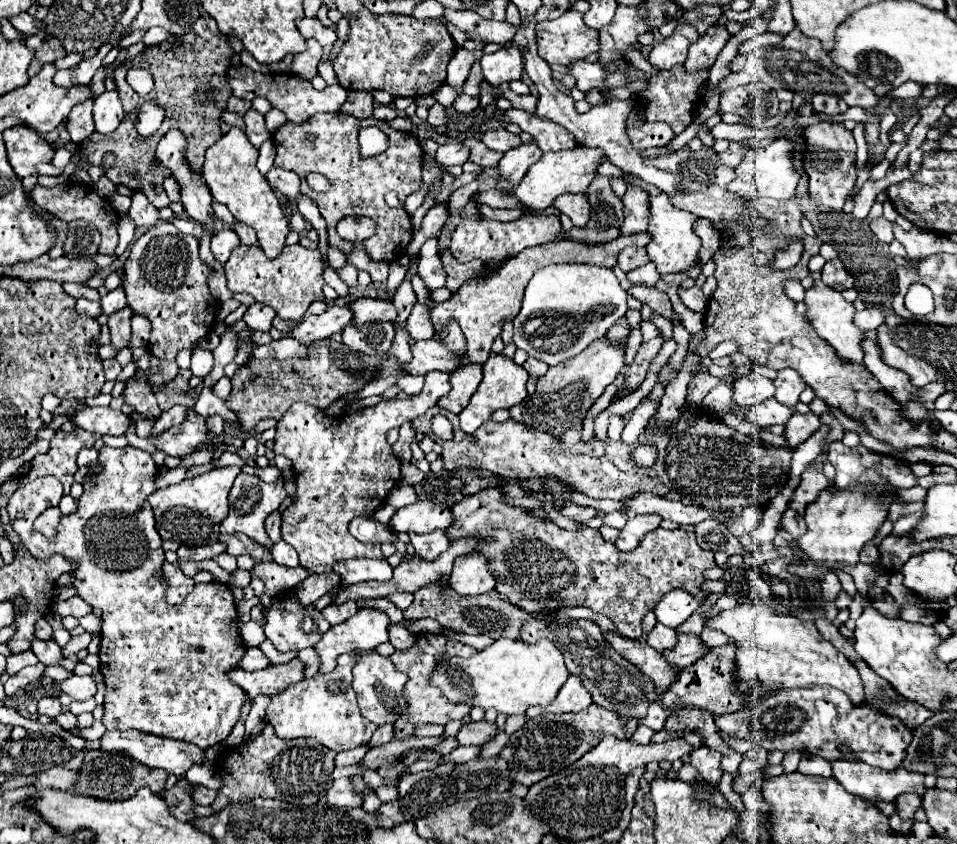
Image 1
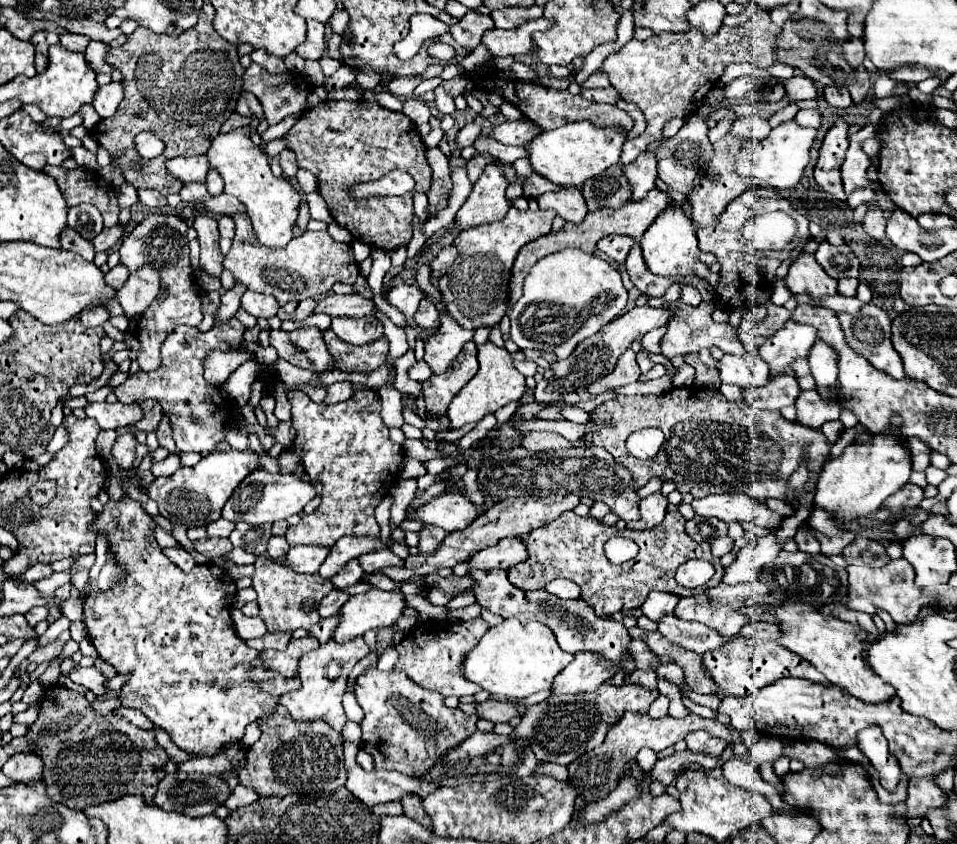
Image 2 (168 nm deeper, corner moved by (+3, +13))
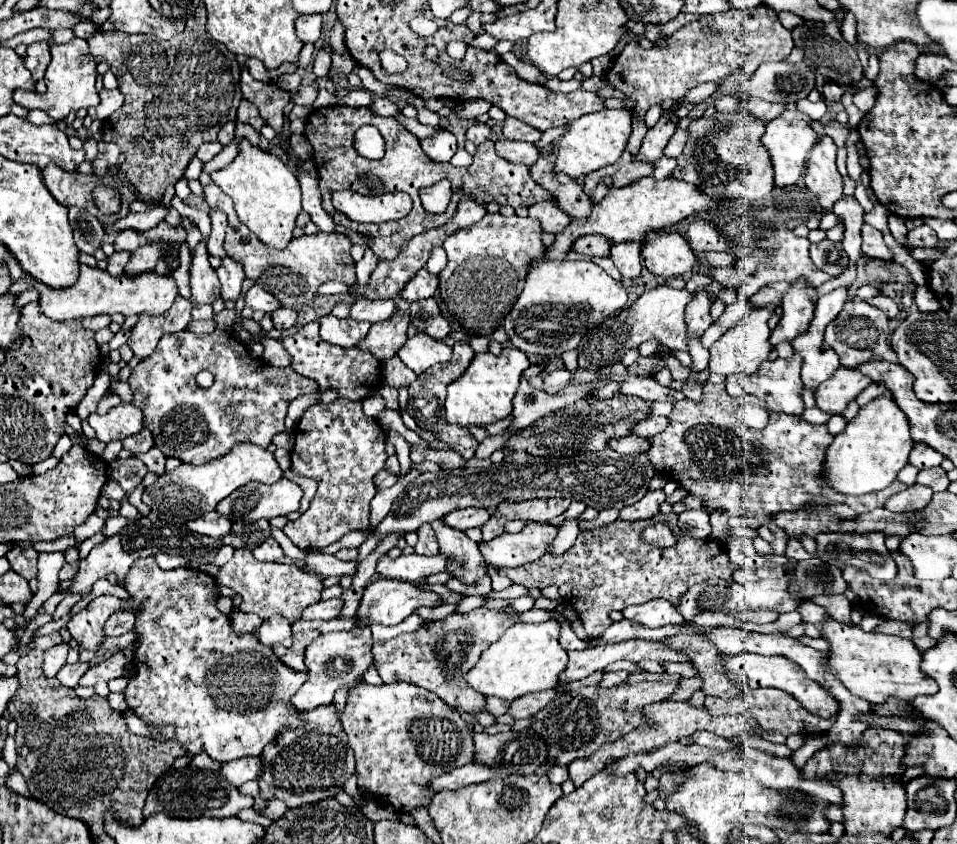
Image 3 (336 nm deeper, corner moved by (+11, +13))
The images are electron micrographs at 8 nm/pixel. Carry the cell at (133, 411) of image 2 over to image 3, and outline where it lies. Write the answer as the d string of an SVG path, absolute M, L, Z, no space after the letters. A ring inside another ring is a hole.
M121 402L105 416L91 414L89 424L97 432L97 438L107 444L111 440L125 440L127 436L139 434L143 430L143 414L133 404Z

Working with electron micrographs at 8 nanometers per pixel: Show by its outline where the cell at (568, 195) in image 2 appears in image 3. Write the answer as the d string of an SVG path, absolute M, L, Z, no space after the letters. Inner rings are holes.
M537 202L529 208L529 216L541 222L541 230L549 234L559 234L571 222L571 218L555 202Z

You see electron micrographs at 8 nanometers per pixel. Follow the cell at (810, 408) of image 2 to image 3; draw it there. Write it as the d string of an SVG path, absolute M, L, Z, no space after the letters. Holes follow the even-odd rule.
M839 366L833 376L829 376L825 382L817 386L815 400L817 408L833 414L841 414L847 406L847 402L855 400L861 390L865 390L873 380L865 374L861 374L857 368L845 368Z

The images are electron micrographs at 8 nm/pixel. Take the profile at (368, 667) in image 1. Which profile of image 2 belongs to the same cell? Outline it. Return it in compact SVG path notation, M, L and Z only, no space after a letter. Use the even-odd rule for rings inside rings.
M367 668L355 682L355 696L365 712L361 722L363 744L373 756L377 770L417 776L437 762L441 754L477 730L477 716L467 716L459 708L447 708L437 692L423 690L397 668L389 672Z

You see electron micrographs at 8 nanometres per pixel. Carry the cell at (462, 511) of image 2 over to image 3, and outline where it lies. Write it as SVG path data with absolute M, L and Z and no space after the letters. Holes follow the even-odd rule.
M461 508L461 510L455 510L455 512L447 514L443 520L447 522L447 526L453 526L457 530L467 530L467 528L483 526L489 518L491 518L489 510L483 510L483 508Z

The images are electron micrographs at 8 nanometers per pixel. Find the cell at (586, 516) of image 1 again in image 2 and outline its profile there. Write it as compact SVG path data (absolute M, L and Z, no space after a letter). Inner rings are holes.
M567 494L567 496L547 496L547 498L535 498L535 496L521 496L521 498L507 498L501 502L491 504L487 510L483 510L465 530L455 530L445 536L441 546L433 554L409 554L403 566L391 566L385 570L379 570L377 574L385 574L391 580L397 582L407 582L413 576L425 576L431 572L437 572L439 568L453 568L455 564L463 562L465 558L471 558L483 548L489 548L497 544L503 538L515 538L515 536L525 536L535 528L541 528L543 524L553 522L559 518L565 510L573 510L579 504L579 496Z

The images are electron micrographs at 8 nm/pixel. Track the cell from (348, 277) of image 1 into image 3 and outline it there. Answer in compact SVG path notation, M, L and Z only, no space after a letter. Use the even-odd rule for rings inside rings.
M211 182L211 184L203 186L203 192L205 192L207 204L211 208L223 210L229 218L227 236L225 236L227 256L237 258L243 264L247 278L253 278L265 290L273 292L275 298L285 308L301 310L301 302L303 302L303 306L307 306L315 298L317 288L323 282L335 280L335 282L341 282L347 286L355 282L355 262L351 258L351 246L353 244L345 234L327 234L327 232L319 232L313 236L303 234L301 238L293 238L287 248L275 250L275 248L269 248L263 242L259 242L257 236L245 224L239 222L239 218L233 210L231 198L227 194L223 194L217 184Z

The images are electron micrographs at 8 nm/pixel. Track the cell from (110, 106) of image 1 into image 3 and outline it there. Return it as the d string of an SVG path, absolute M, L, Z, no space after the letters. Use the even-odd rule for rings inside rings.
M101 90L101 104L97 108L91 108L89 114L97 120L107 120L115 110L123 106L123 94L119 90Z

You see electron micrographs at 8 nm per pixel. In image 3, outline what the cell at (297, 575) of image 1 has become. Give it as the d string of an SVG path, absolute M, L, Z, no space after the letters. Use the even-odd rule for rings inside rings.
M309 550L303 568L309 572L313 570L317 576L353 576L357 572L357 562L343 562L337 556Z

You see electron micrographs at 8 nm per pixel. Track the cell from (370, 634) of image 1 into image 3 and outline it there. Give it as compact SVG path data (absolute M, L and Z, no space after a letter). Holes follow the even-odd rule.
M379 578L365 588L363 600L357 610L357 614L361 616L359 626L371 626L371 624L393 626L393 624L403 622L407 616L415 614L421 606L437 608L437 606L441 606L441 596L431 590L421 588L417 584L411 584L411 582L401 582L401 580L393 580L393 578Z

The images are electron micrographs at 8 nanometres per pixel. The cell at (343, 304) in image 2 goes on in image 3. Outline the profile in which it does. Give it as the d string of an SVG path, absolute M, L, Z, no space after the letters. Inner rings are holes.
M357 300L351 304L351 318L353 320L367 320L371 324L391 318L395 312L393 300Z

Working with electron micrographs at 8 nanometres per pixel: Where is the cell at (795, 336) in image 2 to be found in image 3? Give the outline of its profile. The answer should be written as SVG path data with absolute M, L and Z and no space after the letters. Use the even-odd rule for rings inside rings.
M797 280L791 284L787 294L783 296L783 318L779 326L771 334L773 346L785 340L793 340L799 332L807 330L813 320L813 302L807 296L807 288L811 284L805 280Z

